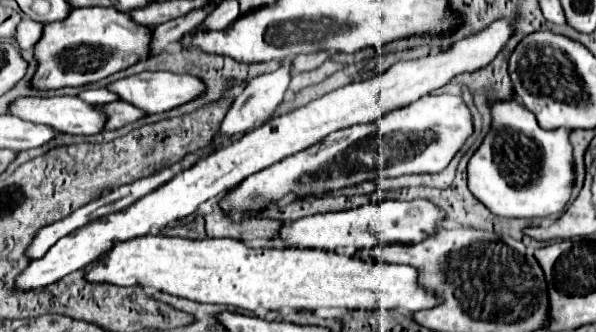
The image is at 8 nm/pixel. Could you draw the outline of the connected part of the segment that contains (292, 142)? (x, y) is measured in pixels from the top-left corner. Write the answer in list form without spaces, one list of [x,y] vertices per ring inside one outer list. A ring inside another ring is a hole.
[[[504,16],[480,32],[474,32],[446,50],[440,50],[438,54],[428,54],[416,60],[404,60],[396,62],[390,66],[384,74],[378,74],[374,78],[362,80],[348,84],[344,88],[338,88],[318,100],[312,100],[310,104],[292,110],[284,116],[268,120],[264,126],[250,130],[244,134],[244,138],[232,140],[228,146],[222,146],[220,150],[208,154],[208,158],[200,158],[196,166],[184,170],[184,174],[176,174],[172,182],[166,182],[166,186],[160,186],[160,190],[152,190],[152,194],[146,194],[144,198],[138,198],[132,206],[108,214],[104,218],[96,218],[88,222],[82,228],[76,228],[72,234],[60,238],[44,258],[34,260],[18,278],[16,278],[16,288],[18,290],[32,290],[40,286],[48,286],[58,282],[60,278],[68,276],[74,270],[86,268],[92,264],[98,256],[106,254],[114,242],[126,242],[136,236],[148,234],[152,228],[162,228],[168,226],[176,220],[184,220],[190,214],[198,210],[198,206],[214,196],[224,194],[224,190],[232,190],[232,186],[238,186],[244,178],[248,178],[254,172],[260,172],[286,156],[292,156],[304,148],[310,148],[312,144],[320,142],[324,136],[330,132],[360,124],[360,122],[374,122],[388,110],[402,108],[450,82],[450,78],[464,74],[464,72],[474,72],[490,64],[500,50],[508,44],[512,38],[514,30],[514,18]]]

